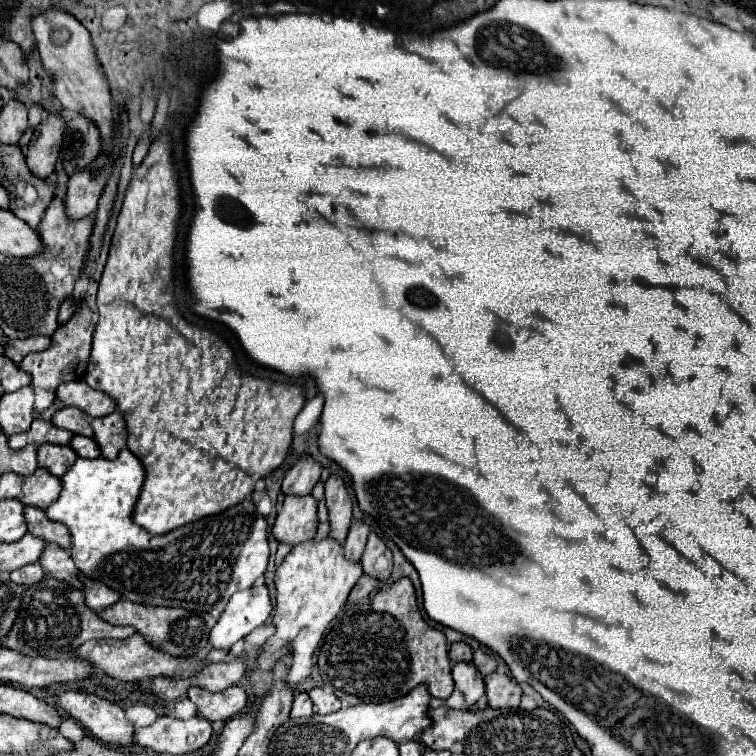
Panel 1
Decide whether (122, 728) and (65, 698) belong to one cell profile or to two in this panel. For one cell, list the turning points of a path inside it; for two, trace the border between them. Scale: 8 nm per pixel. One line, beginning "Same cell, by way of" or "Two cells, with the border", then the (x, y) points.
Same cell, by way of (103, 733)

